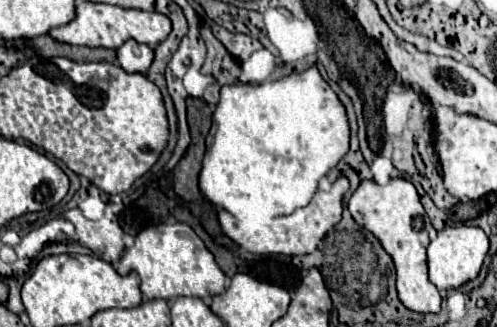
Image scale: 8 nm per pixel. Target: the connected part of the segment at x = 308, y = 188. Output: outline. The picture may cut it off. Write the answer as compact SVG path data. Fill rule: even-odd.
M318 67L292 73L272 83L232 83L222 87L220 101L206 137L206 155L200 171L200 191L230 211L236 219L262 219L290 215L306 207L318 189L318 181L350 151L350 125L346 107L324 81Z

